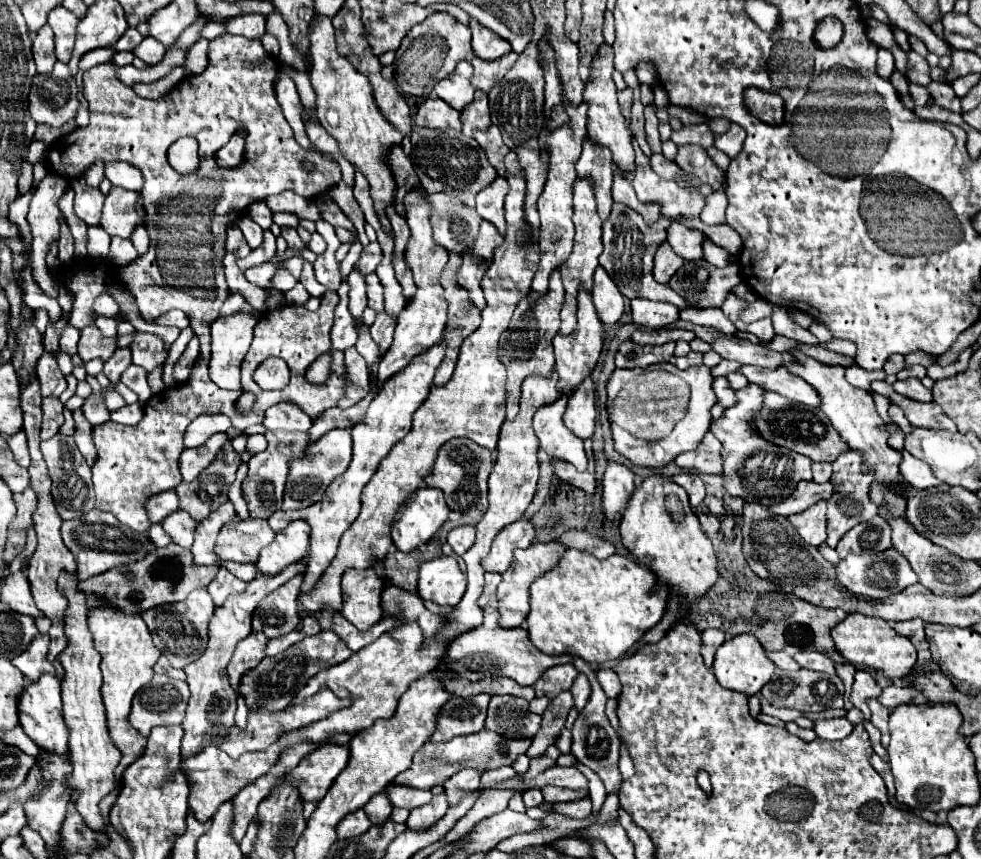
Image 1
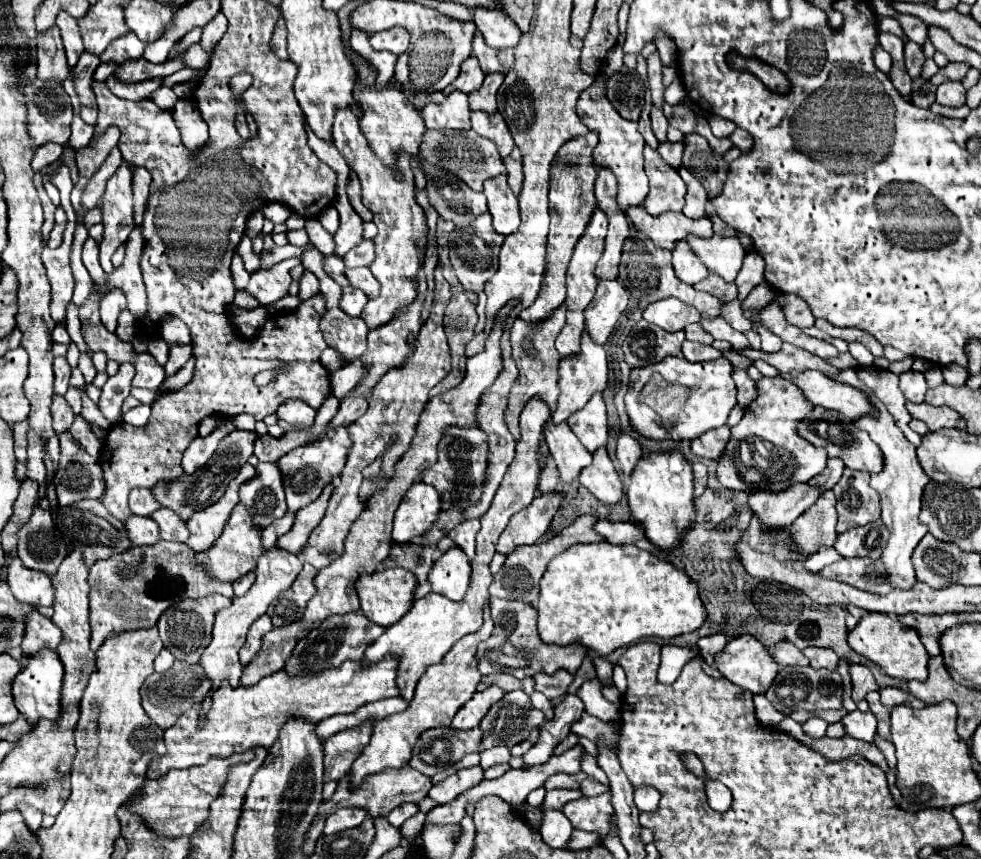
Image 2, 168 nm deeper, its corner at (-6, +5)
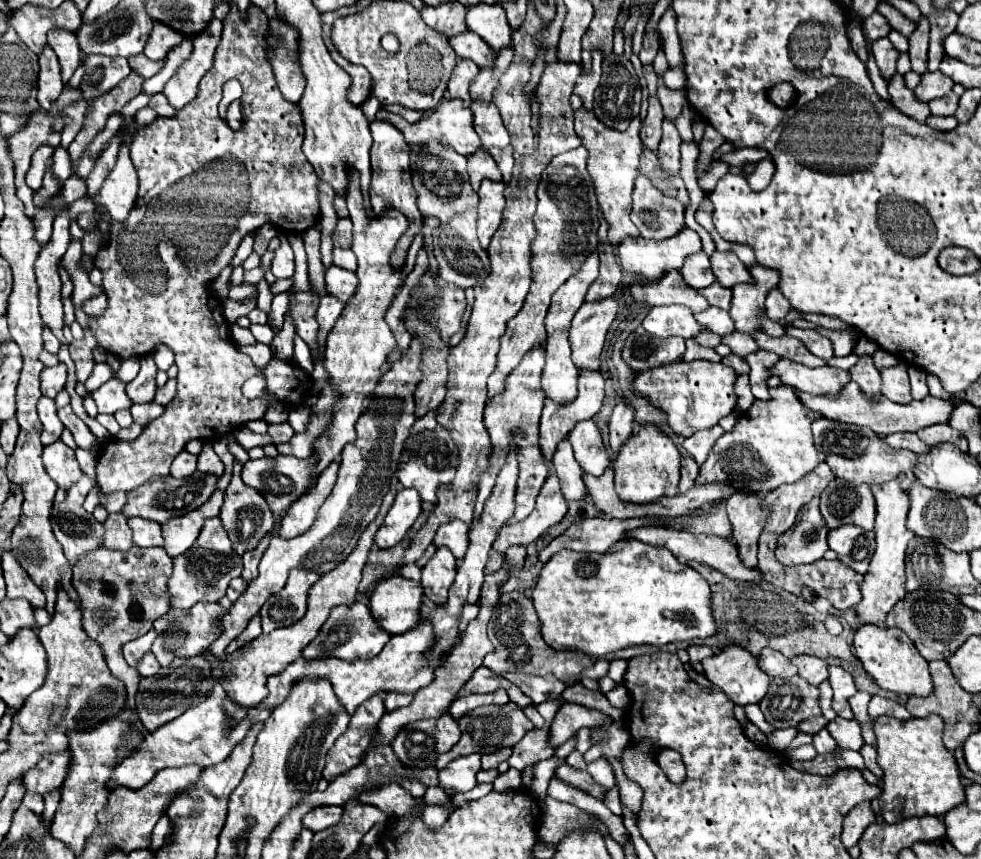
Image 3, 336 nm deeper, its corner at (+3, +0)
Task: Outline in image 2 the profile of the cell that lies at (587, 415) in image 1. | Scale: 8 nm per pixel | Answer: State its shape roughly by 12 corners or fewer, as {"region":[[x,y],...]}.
{"region":[[601,394],[567,420],[581,444],[595,452],[607,444]]}

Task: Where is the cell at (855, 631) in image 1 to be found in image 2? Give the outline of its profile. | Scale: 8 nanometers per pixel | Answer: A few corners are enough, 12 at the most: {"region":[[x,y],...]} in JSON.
{"region":[[867,612],[849,630],[857,654],[893,678],[925,680],[919,634]]}

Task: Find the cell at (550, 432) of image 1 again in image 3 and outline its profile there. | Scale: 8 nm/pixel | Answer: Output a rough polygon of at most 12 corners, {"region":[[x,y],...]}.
{"region":[[568,441],[554,453],[552,465],[568,501],[586,499],[584,471]]}

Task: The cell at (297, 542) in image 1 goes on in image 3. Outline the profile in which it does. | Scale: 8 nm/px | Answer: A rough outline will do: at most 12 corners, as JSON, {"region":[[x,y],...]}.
{"region":[[338,461],[328,465],[316,487],[298,499],[282,519],[284,539],[308,531],[320,503],[338,475]]}

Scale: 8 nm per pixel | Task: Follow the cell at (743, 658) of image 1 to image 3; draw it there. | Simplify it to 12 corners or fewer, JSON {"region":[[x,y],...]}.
{"region":[[732,645],[702,661],[732,703],[760,703],[770,677]]}

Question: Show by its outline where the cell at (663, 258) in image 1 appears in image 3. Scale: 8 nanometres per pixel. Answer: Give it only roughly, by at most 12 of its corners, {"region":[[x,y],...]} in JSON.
{"region":[[694,253],[684,261],[682,277],[694,289],[716,281],[710,257]]}

